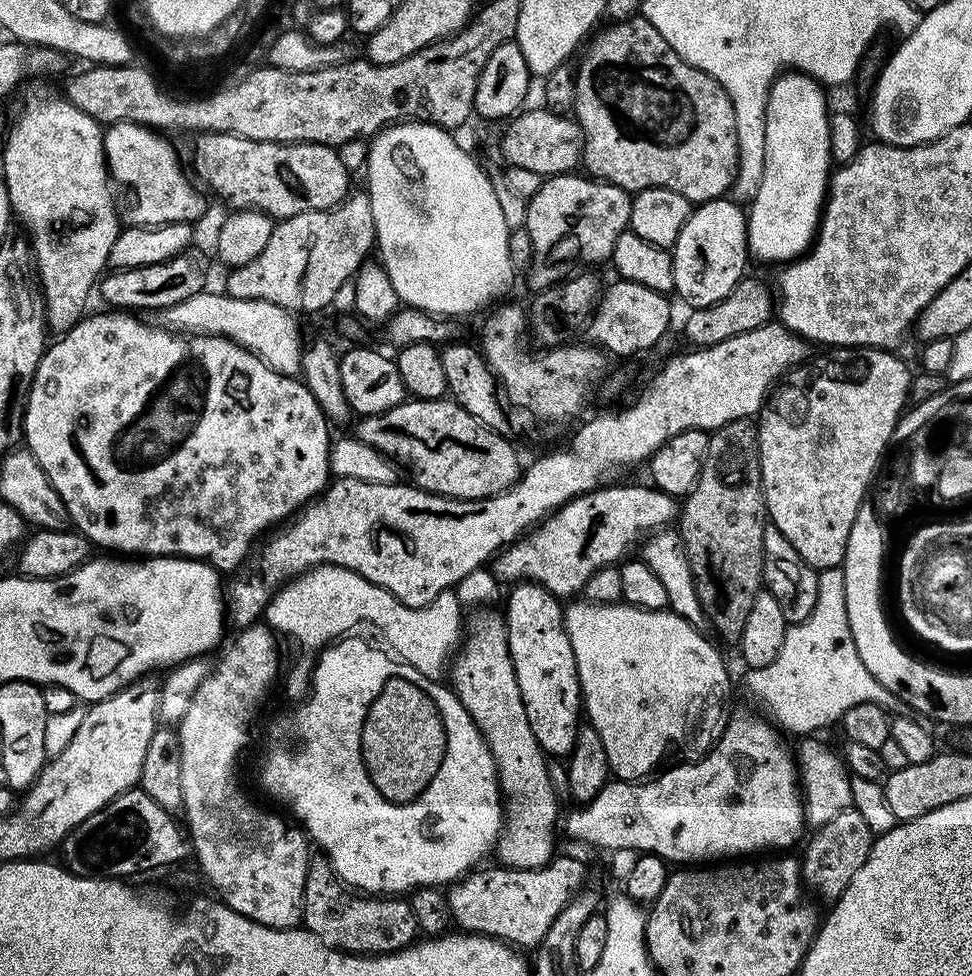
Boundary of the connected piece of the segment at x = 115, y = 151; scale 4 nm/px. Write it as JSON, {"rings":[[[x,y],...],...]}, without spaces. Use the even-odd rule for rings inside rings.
{"rings":[[[129,120],[110,124],[104,128],[104,157],[108,159],[108,175],[114,189],[116,210],[125,225],[155,226],[196,222],[208,208],[207,202],[204,201],[205,193],[192,192],[192,184],[188,181],[183,166],[180,165],[180,156],[176,153],[175,146],[167,139],[171,140],[159,131]]]}

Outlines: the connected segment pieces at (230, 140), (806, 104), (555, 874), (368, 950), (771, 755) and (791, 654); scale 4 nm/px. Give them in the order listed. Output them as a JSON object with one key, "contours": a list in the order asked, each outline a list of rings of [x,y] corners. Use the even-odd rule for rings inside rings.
{"contours":[[[[205,132],[197,135],[196,172],[200,180],[208,184],[207,191],[225,200],[232,210],[254,208],[265,212],[273,221],[279,222],[294,214],[303,212],[327,212],[328,209],[344,203],[350,195],[348,189],[348,168],[337,149],[327,144],[275,144],[258,142],[250,138],[232,136],[229,132]]],[[[791,70],[777,76],[768,91],[766,114],[764,115],[764,169],[762,186],[747,209],[748,251],[760,260],[769,260],[775,266],[791,262],[811,249],[820,227],[828,195],[830,173],[834,168],[834,157],[830,150],[830,107],[824,97],[825,89],[818,81],[804,72]]],[[[559,856],[549,860],[543,868],[481,867],[469,872],[467,876],[461,876],[446,892],[451,923],[468,934],[492,936],[496,940],[510,942],[517,950],[534,950],[542,942],[542,938],[546,938],[546,930],[550,930],[554,918],[562,914],[569,900],[581,891],[585,883],[583,862],[572,856]]],[[[313,859],[308,865],[306,886],[304,887],[303,927],[335,952],[350,952],[358,956],[384,956],[387,952],[398,952],[417,939],[418,929],[415,916],[404,898],[381,898],[371,894],[353,894],[335,875],[330,874],[327,859]]],[[[756,716],[734,717],[725,726],[724,733],[720,736],[720,741],[701,760],[696,760],[693,764],[680,764],[677,768],[670,769],[669,772],[661,771],[659,774],[653,775],[643,782],[633,783],[631,780],[613,779],[590,803],[573,807],[573,812],[565,820],[563,817],[562,828],[564,824],[565,830],[574,839],[581,840],[584,844],[593,844],[596,848],[608,848],[607,850],[630,848],[640,854],[660,856],[666,862],[671,862],[673,865],[676,863],[676,866],[692,866],[697,862],[716,862],[721,858],[740,858],[743,857],[740,856],[743,852],[756,852],[752,854],[760,854],[763,853],[760,852],[763,848],[776,848],[772,850],[791,849],[788,847],[800,835],[803,837],[805,835],[804,828],[806,829],[805,804],[802,799],[802,788],[798,783],[797,761],[794,759],[793,753],[791,751],[788,753],[787,746],[780,741],[781,733],[767,719],[764,720],[759,720]]],[[[843,567],[825,568],[818,575],[818,599],[810,618],[797,624],[789,624],[786,638],[782,638],[782,650],[778,658],[765,668],[754,668],[747,673],[744,684],[748,692],[769,712],[773,725],[788,732],[816,732],[819,728],[828,728],[840,722],[852,706],[859,703],[876,703],[880,708],[892,710],[897,707],[896,695],[888,692],[873,678],[870,670],[858,658],[858,646],[854,646],[854,634],[850,634],[850,618],[846,614],[846,578]]]]}

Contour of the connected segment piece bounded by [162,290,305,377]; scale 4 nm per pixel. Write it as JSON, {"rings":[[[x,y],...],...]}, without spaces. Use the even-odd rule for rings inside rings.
{"rings":[[[205,290],[186,298],[186,302],[178,302],[174,306],[163,309],[163,327],[179,330],[184,334],[225,336],[226,339],[233,340],[236,344],[240,344],[246,350],[253,352],[259,360],[266,362],[266,366],[270,366],[275,372],[280,372],[284,376],[299,377],[302,372],[300,360],[304,357],[305,345],[300,344],[300,328],[296,325],[297,317],[288,309],[278,306],[274,302],[243,300],[227,295],[223,291],[220,292]]]}

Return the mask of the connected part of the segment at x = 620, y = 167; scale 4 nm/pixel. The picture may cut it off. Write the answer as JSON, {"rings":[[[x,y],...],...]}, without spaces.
{"rings":[[[637,14],[630,20],[618,20],[609,23],[607,26],[609,28],[601,27],[587,41],[587,44],[589,43],[588,49],[586,49],[586,44],[586,47],[583,49],[583,52],[585,51],[584,57],[580,60],[580,68],[577,67],[575,69],[576,106],[574,109],[574,119],[580,125],[581,134],[584,135],[583,171],[597,180],[605,180],[607,184],[624,188],[630,194],[641,192],[647,188],[665,188],[666,190],[674,190],[678,194],[682,194],[682,198],[686,198],[696,206],[704,204],[708,200],[721,199],[731,189],[732,181],[736,179],[736,170],[740,163],[734,106],[730,102],[726,90],[722,90],[719,82],[710,74],[706,74],[697,68],[691,68],[672,49],[670,42],[666,42],[666,38],[662,38],[662,34],[658,34],[658,30],[654,30],[651,22],[644,19],[643,15]]]}

